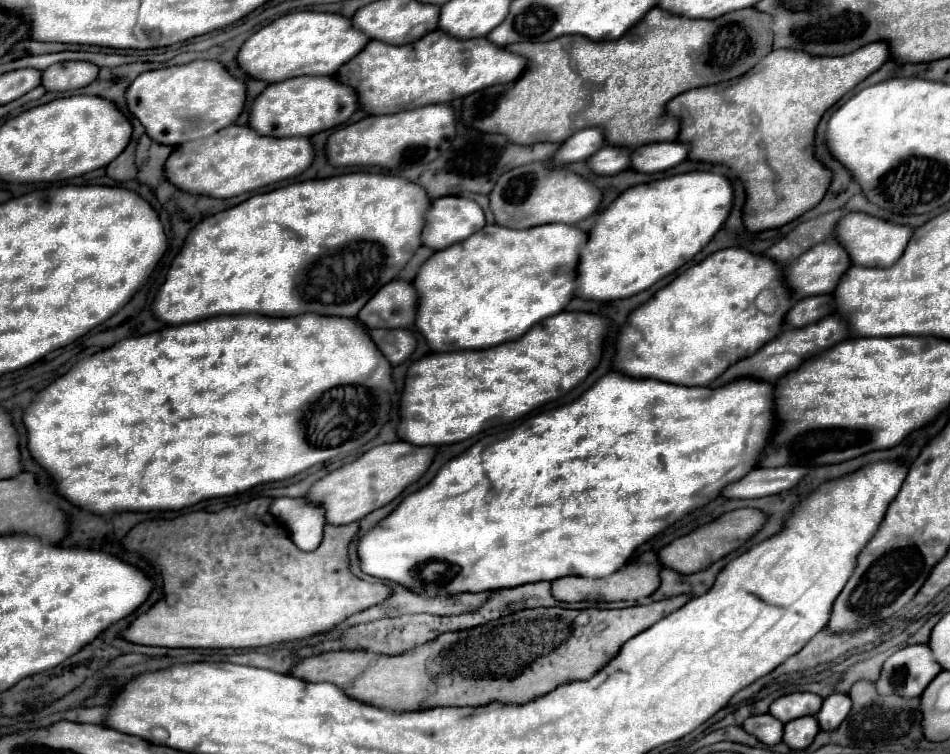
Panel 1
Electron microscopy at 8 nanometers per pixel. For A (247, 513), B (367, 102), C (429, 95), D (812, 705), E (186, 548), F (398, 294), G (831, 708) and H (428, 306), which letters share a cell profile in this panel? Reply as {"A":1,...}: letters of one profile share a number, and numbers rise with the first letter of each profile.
{"A":1,"B":2,"C":2,"D":3,"E":1,"F":4,"G":5,"H":6}

